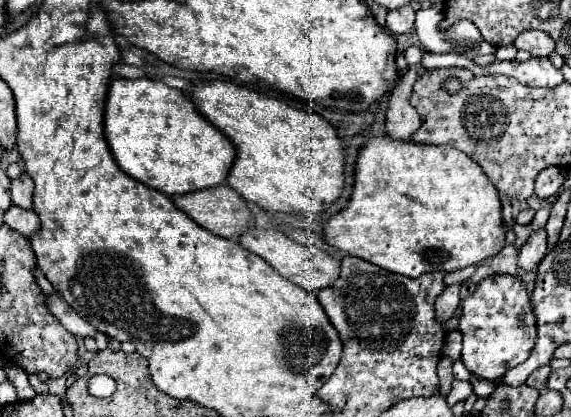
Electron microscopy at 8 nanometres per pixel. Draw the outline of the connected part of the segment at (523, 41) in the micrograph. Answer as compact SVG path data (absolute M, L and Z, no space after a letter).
M525 31L525 33L521 33L517 37L517 41L515 41L515 47L523 49L523 51L529 51L533 57L549 55L551 51L555 51L553 39L547 33L541 33L541 31Z

